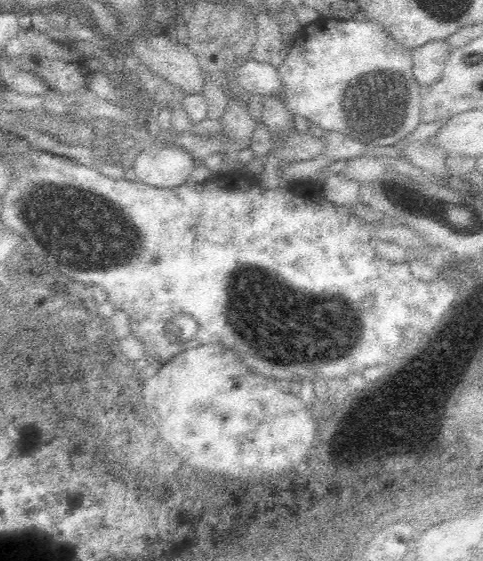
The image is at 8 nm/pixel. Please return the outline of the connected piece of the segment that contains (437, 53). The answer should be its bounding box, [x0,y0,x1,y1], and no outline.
[412,41,450,83]

